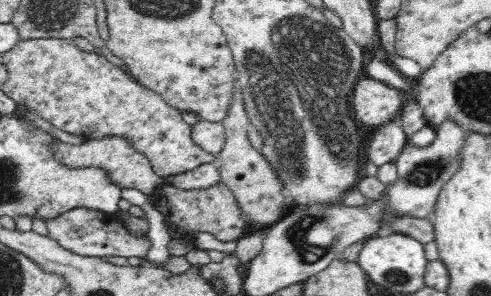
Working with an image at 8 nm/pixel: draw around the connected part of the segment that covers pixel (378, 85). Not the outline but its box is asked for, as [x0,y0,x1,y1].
[350,76,406,129]

